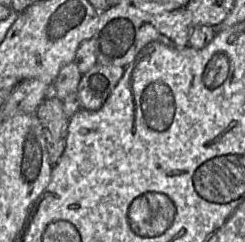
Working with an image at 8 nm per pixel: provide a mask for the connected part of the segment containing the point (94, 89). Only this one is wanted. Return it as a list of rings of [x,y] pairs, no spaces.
[[[96,63],[82,74],[78,84],[80,107],[88,111],[97,111],[105,103],[124,74],[124,67]]]

